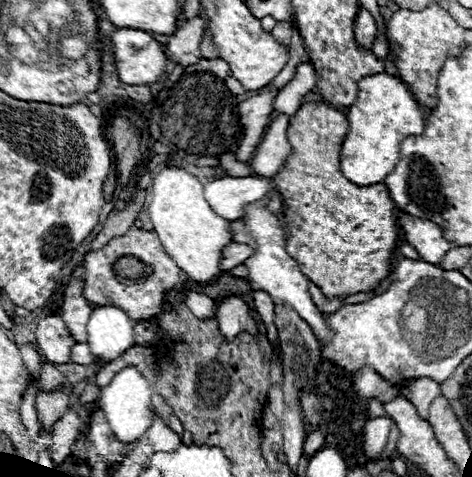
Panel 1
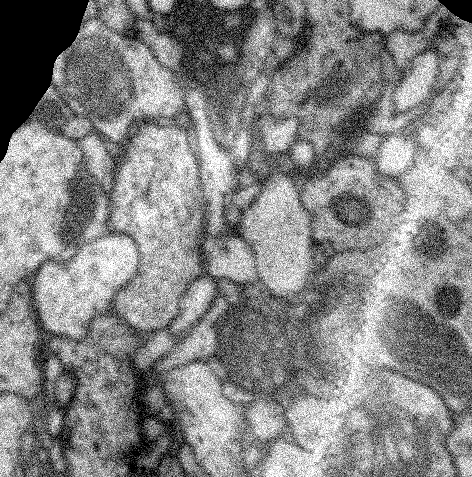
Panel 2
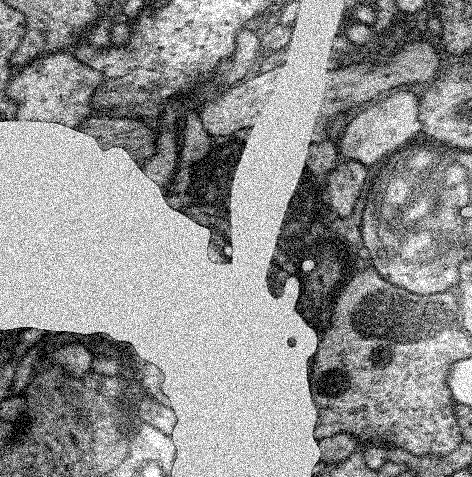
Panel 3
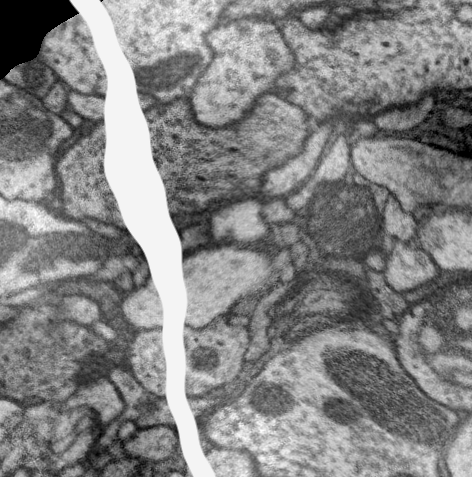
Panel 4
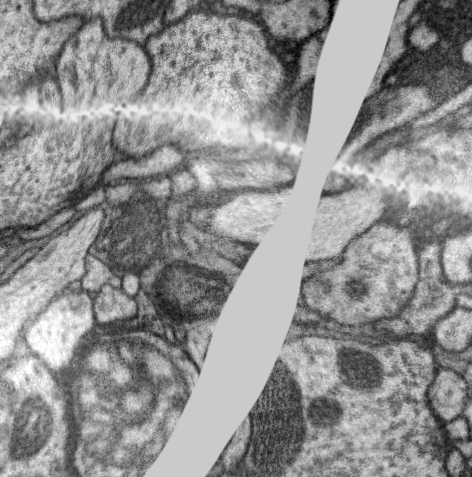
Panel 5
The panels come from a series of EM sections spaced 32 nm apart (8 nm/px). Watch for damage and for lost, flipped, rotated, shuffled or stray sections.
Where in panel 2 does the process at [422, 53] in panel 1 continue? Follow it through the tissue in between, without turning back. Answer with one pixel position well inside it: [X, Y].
[10, 356]

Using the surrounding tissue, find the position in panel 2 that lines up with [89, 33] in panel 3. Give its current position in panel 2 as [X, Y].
[46, 364]

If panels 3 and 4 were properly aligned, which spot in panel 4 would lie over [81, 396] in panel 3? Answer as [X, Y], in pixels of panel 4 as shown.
[67, 337]

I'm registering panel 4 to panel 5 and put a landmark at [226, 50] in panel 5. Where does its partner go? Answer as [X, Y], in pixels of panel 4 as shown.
[93, 169]

